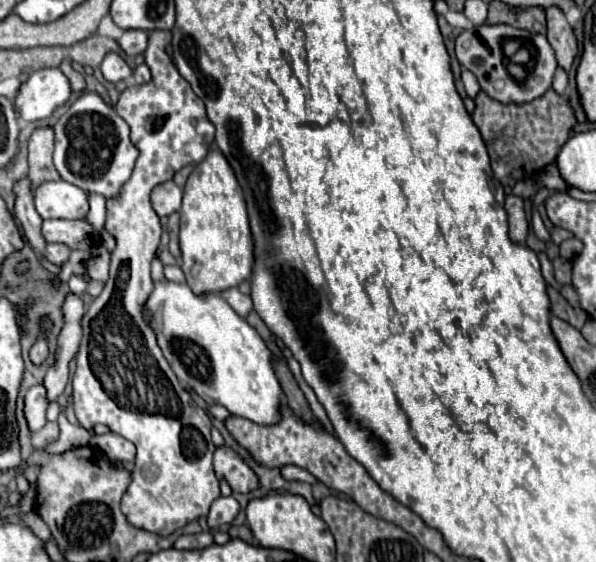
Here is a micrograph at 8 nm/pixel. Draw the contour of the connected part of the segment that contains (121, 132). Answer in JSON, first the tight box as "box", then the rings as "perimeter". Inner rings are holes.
{"box":[54,91,138,199],"perimeter":[[[84,91],[68,111],[54,123],[56,149],[54,165],[60,177],[84,191],[98,193],[106,199],[114,199],[122,185],[130,179],[134,163],[138,159],[138,149],[130,141],[128,123],[106,103],[98,93]]]}

